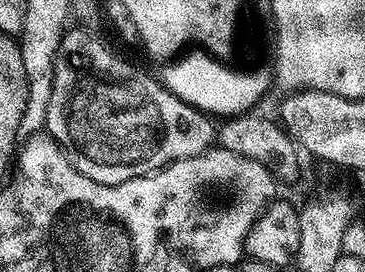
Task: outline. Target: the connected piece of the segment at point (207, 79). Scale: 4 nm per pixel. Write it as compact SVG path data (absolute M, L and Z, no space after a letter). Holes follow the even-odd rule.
M188 51L179 59L168 63L159 81L163 87L187 105L193 105L199 111L219 118L230 118L244 115L252 108L274 85L275 80L269 76L231 76L220 59L210 53ZM191 52L191 53L190 53ZM196 52L196 53L195 53Z

